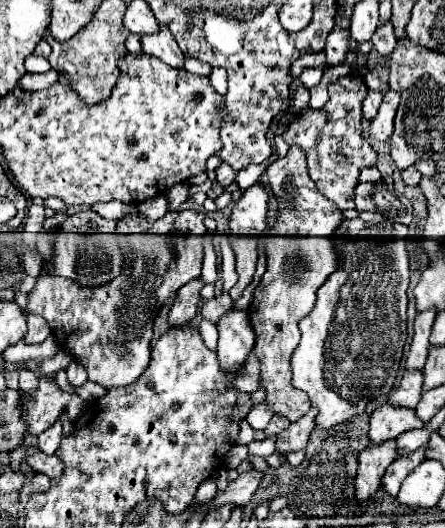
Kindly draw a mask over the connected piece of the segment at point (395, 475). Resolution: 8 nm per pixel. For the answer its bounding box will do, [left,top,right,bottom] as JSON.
[381,448,425,498]

